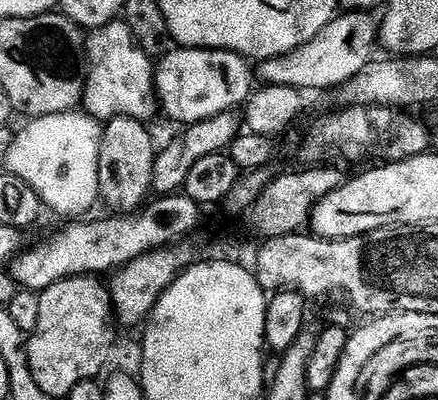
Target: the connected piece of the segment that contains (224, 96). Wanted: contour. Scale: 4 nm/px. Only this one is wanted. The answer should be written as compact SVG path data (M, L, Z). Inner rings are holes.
M173 48L169 53L160 59L155 66L155 94L159 99L159 106L166 110L171 117L182 124L192 124L195 122L207 121L209 118L215 117L217 114L227 113L229 111L236 111L238 108L244 107L248 102L250 95L255 90L255 70L251 65L250 59L246 58L244 54L236 54L234 50L207 50L204 48Z

